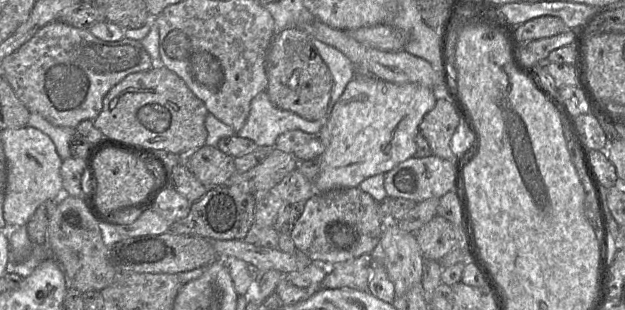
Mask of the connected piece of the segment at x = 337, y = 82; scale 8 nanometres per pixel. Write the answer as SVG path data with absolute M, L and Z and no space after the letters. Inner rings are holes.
M312 37L312 41L324 62L327 64L333 78L333 89L330 102L323 122L331 116L336 102L343 94L347 84L355 77L356 68L351 60L338 49Z

